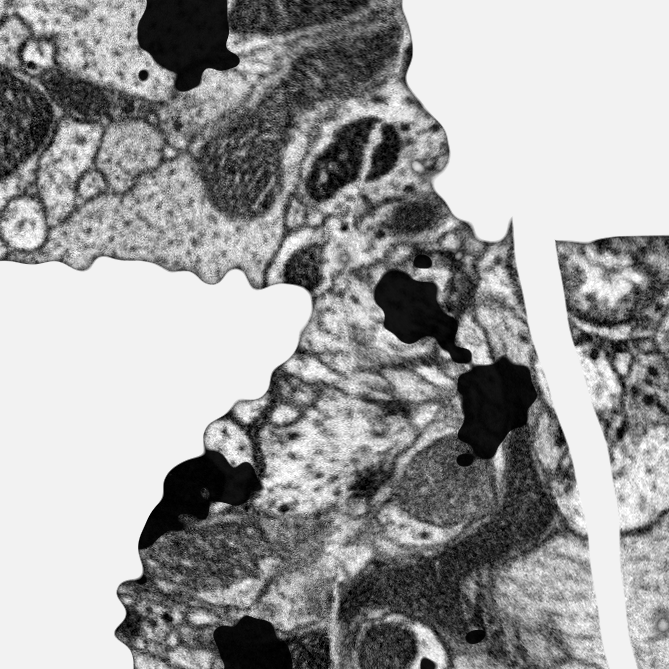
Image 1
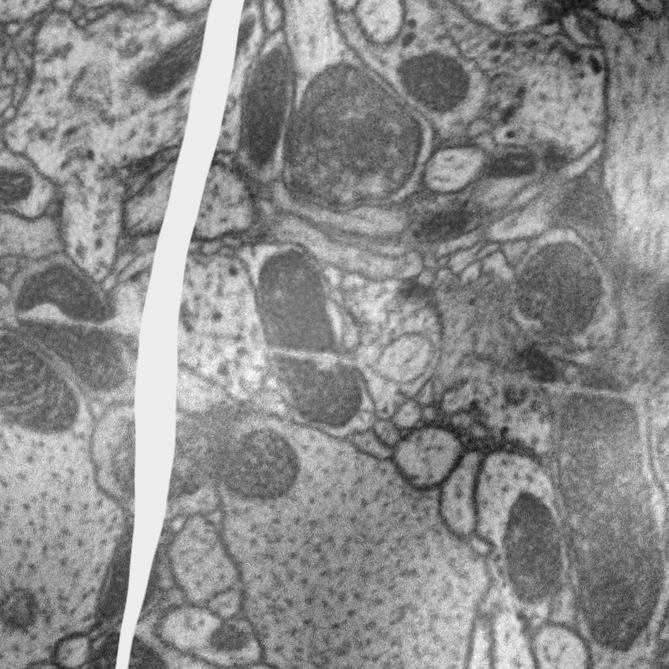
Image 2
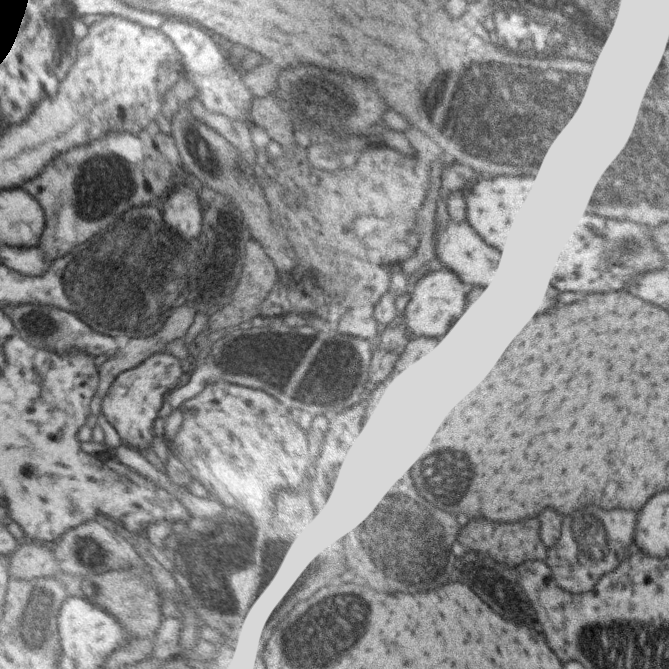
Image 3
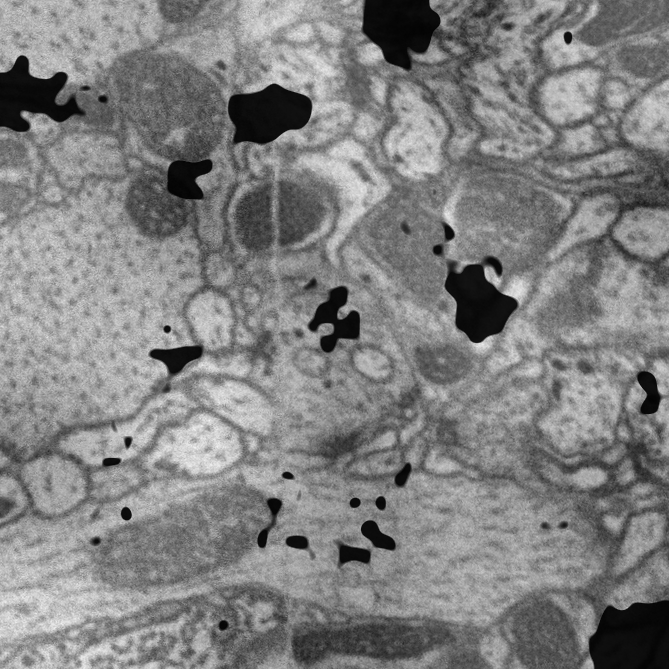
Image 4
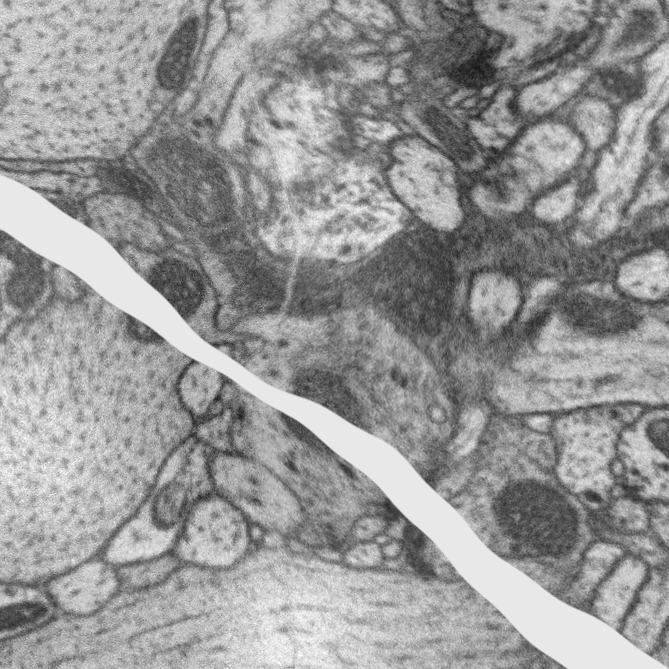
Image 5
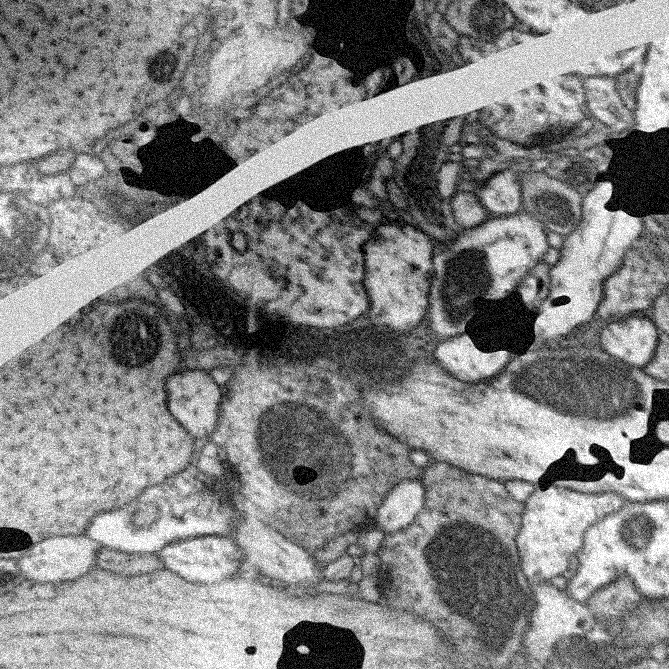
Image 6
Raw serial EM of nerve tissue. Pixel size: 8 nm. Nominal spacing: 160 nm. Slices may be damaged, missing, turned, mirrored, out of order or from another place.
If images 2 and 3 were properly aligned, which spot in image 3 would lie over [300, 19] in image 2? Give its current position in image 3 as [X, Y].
[8, 295]

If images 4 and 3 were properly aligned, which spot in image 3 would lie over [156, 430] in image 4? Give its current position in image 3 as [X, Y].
[579, 268]

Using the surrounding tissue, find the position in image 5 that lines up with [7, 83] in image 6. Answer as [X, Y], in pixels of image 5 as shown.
[42, 109]

